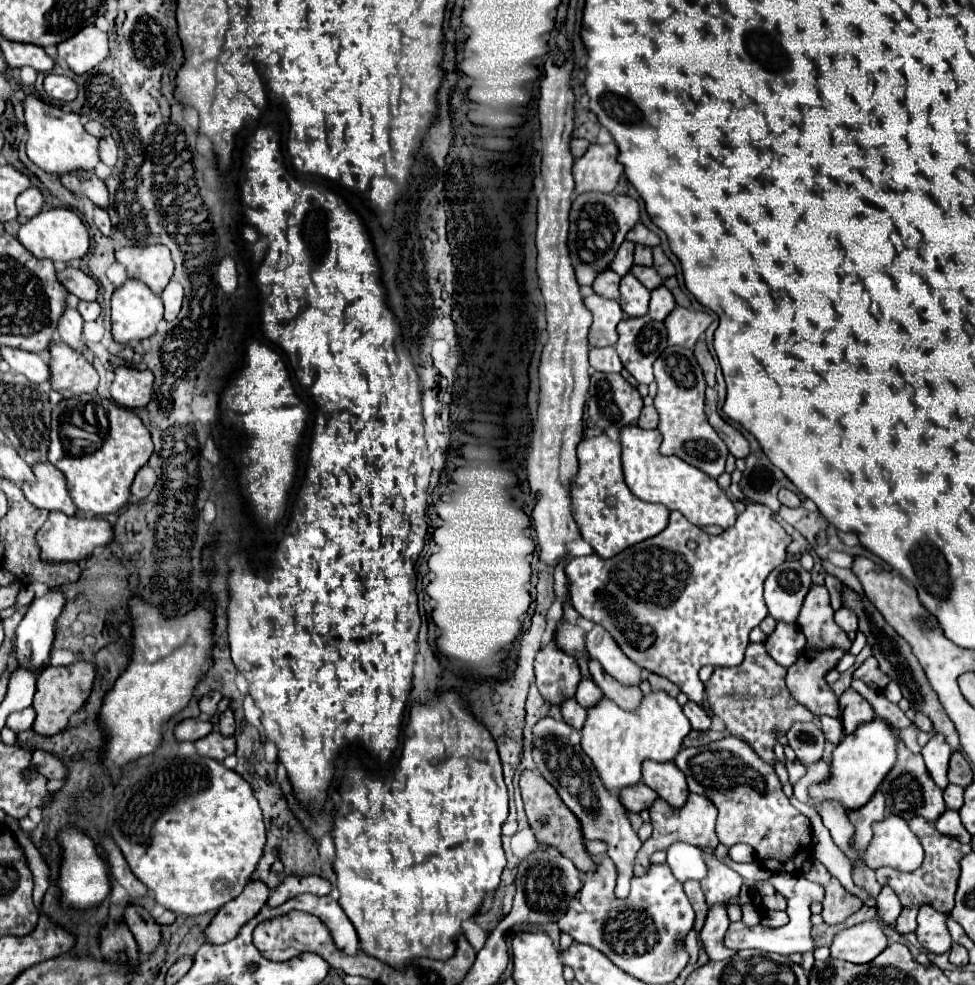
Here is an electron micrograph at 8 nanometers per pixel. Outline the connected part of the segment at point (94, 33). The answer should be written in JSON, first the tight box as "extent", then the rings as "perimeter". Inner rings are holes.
{"extent":[58,26,110,74],"perimeter":[[[86,26],[76,36],[60,42],[58,56],[66,60],[68,68],[76,74],[86,74],[110,56],[106,32],[96,26]]]}

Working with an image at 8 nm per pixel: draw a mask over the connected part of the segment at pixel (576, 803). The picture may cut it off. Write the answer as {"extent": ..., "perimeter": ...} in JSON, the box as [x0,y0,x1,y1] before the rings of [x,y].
{"extent":[532,716,642,898],"perimeter":[[[544,716],[534,724],[532,734],[534,734],[532,756],[534,756],[538,772],[544,776],[544,780],[548,780],[556,788],[556,792],[560,794],[560,798],[568,806],[568,810],[572,814],[576,814],[576,818],[580,822],[582,838],[602,840],[608,844],[608,856],[616,862],[616,868],[618,868],[616,896],[618,898],[628,896],[630,878],[634,876],[632,862],[634,862],[634,856],[636,856],[638,848],[642,846],[642,842],[630,826],[628,812],[626,812],[624,804],[620,802],[620,796],[616,792],[610,792],[602,784],[596,768],[592,766],[592,760],[582,752],[580,732],[576,728],[568,726],[564,720],[554,720],[550,716]]]}

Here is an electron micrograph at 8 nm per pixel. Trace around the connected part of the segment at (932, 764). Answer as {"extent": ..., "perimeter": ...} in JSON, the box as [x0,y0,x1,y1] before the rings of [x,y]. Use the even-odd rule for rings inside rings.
{"extent":[922,734,952,788],"perimeter":[[[936,734],[928,740],[928,744],[922,746],[922,756],[924,756],[924,762],[926,762],[926,768],[932,776],[932,780],[940,786],[940,788],[946,788],[950,782],[946,778],[946,772],[948,772],[948,762],[950,762],[950,754],[952,754],[952,748],[948,746],[946,738],[942,734]]]}

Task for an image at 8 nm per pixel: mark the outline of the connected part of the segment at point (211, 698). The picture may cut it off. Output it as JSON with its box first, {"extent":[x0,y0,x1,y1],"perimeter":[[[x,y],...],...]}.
{"extent":[198,692,222,716],"perimeter":[[[220,692],[206,694],[206,696],[198,702],[200,712],[202,712],[202,714],[206,714],[206,716],[214,716],[214,714],[216,714],[216,706],[218,706],[218,702],[220,702],[220,700],[222,700],[222,694],[220,694]]]}

